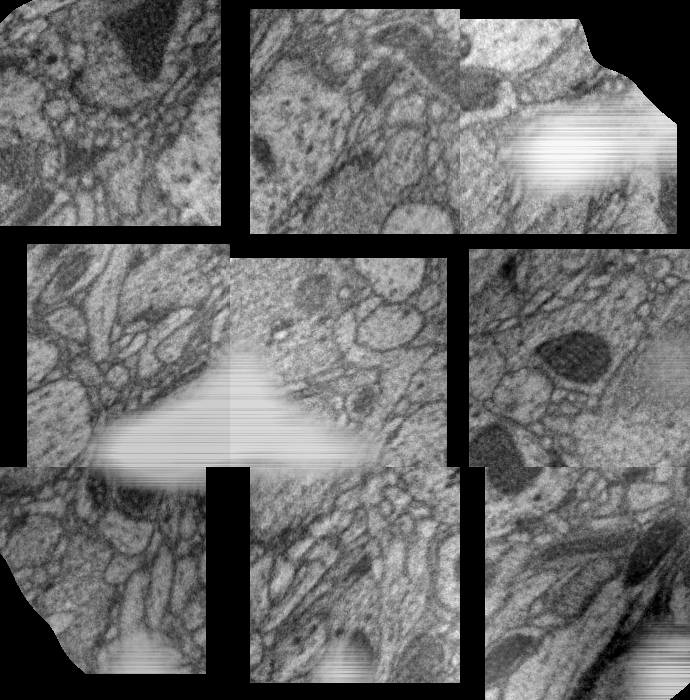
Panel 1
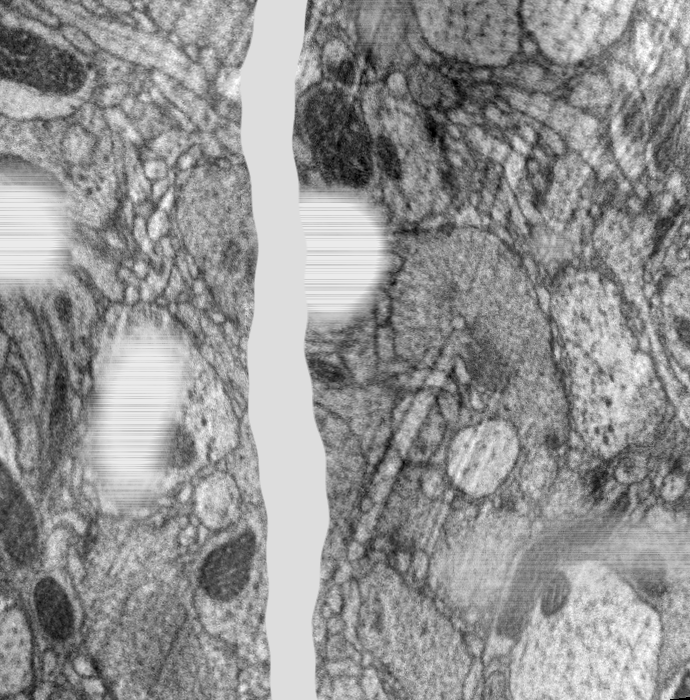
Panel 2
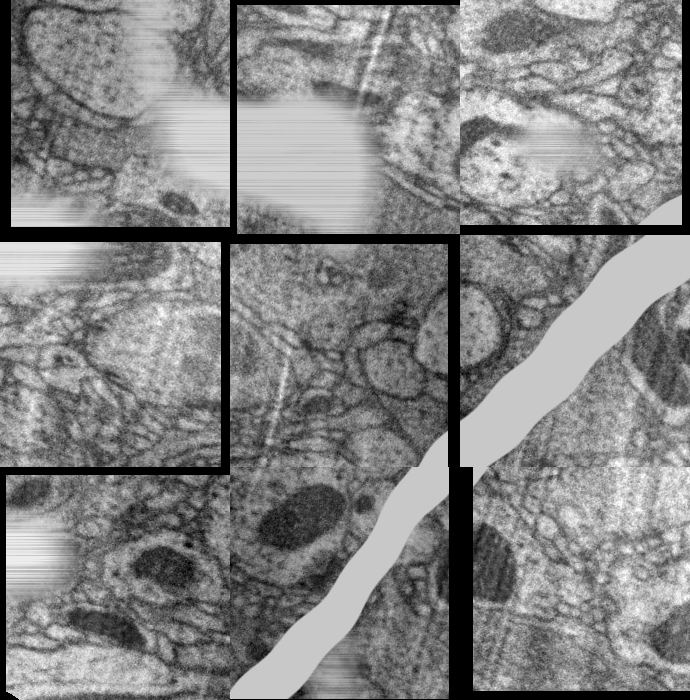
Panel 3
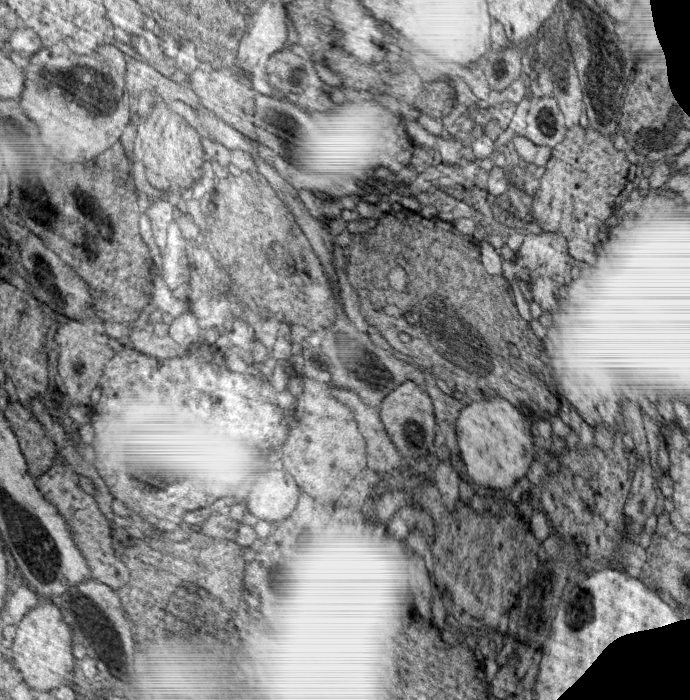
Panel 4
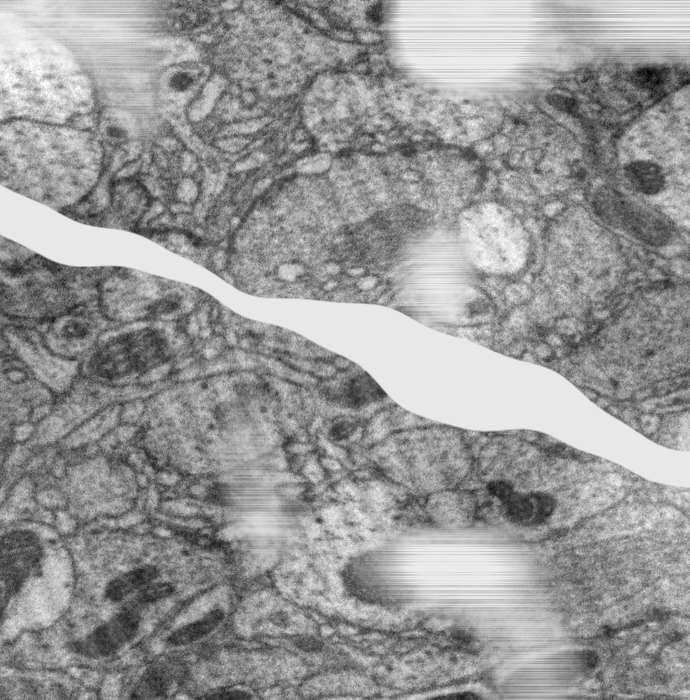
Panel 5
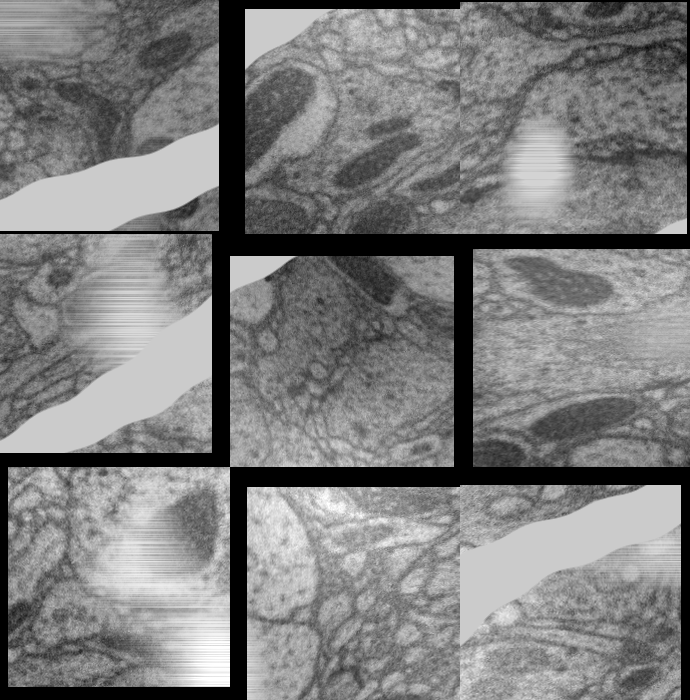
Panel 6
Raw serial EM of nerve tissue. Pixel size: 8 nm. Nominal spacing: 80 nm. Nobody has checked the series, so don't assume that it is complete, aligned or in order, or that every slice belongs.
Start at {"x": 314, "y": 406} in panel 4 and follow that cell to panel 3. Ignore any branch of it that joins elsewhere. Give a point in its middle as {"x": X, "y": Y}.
{"x": 383, "y": 460}

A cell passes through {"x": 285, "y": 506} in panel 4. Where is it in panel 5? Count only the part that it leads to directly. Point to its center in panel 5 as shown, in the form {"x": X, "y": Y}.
{"x": 452, "y": 510}

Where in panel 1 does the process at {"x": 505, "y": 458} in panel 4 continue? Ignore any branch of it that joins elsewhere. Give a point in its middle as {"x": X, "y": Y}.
{"x": 393, "y": 263}

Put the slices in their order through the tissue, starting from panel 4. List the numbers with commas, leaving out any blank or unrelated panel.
4, 5, 6, 2, 1, 3

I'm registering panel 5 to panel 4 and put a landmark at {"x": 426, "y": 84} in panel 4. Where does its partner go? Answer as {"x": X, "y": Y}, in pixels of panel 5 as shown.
{"x": 117, "y": 201}

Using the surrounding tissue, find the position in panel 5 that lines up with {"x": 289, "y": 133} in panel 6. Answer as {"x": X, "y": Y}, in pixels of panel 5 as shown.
{"x": 26, "y": 606}

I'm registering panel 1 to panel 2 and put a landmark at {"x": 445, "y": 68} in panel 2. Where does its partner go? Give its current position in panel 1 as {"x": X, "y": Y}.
{"x": 98, "y": 413}

